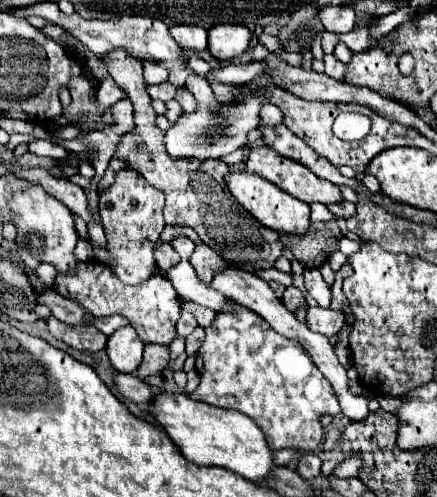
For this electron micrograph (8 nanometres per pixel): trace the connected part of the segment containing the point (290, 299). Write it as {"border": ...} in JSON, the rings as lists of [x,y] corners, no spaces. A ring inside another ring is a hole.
{"border":[[[289,286],[289,288],[285,290],[285,294],[283,294],[283,304],[287,306],[287,310],[295,312],[301,304],[305,304],[305,298],[303,298],[303,294],[301,294],[299,288]]]}

